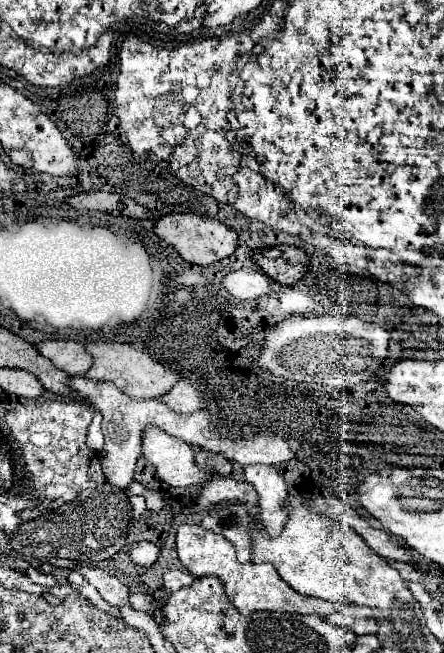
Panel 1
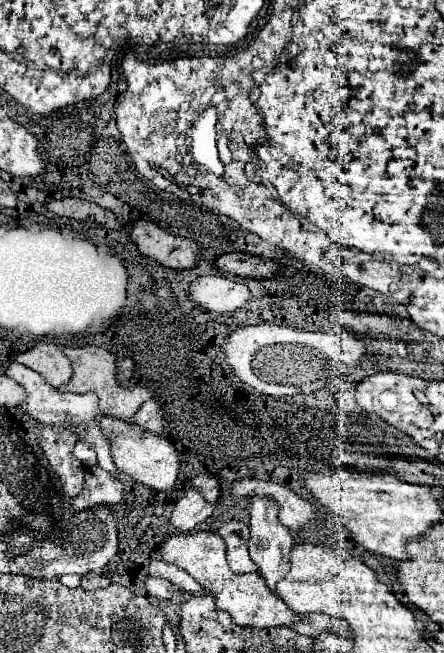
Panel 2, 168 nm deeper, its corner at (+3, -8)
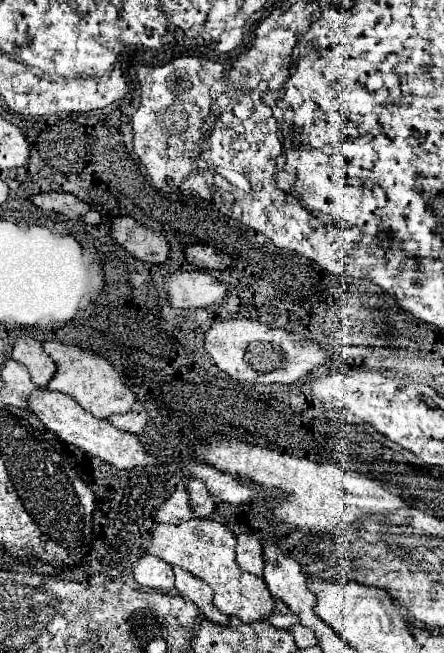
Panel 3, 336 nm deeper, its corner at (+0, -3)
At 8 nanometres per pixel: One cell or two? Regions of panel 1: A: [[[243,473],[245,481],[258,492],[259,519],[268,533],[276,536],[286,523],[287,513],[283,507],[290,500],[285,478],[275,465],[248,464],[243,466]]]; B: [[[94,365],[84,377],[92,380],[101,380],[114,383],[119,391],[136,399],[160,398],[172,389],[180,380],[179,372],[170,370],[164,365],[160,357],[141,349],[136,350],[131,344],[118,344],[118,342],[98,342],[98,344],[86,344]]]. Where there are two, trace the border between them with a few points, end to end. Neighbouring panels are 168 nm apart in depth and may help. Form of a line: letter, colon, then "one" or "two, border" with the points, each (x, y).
A: one
B: one

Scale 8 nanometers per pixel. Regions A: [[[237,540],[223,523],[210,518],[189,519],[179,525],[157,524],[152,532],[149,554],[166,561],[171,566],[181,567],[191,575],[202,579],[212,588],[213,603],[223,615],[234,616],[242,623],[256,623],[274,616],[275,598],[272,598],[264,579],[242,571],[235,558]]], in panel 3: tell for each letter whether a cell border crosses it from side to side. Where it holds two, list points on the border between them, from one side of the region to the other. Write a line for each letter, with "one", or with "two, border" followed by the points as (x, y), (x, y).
A: one

